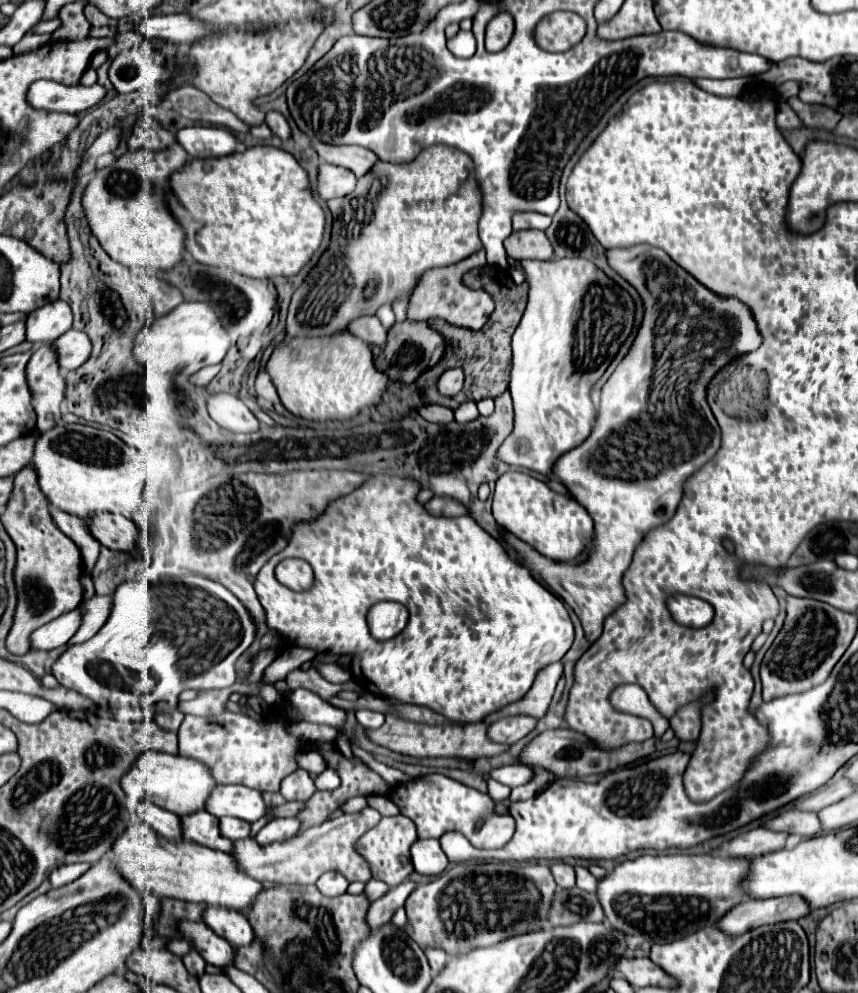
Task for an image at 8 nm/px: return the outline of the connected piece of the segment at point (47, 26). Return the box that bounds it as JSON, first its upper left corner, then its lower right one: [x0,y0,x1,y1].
[32,19,60,34]

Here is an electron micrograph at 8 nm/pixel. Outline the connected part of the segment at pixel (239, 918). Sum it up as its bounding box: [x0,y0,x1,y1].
[204,906,254,948]

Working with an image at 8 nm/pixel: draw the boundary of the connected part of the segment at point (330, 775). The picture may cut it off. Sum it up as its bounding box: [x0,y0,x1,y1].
[314,768,340,790]

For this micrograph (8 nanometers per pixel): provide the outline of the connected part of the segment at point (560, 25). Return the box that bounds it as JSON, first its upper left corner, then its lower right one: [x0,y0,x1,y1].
[536,12,586,52]

